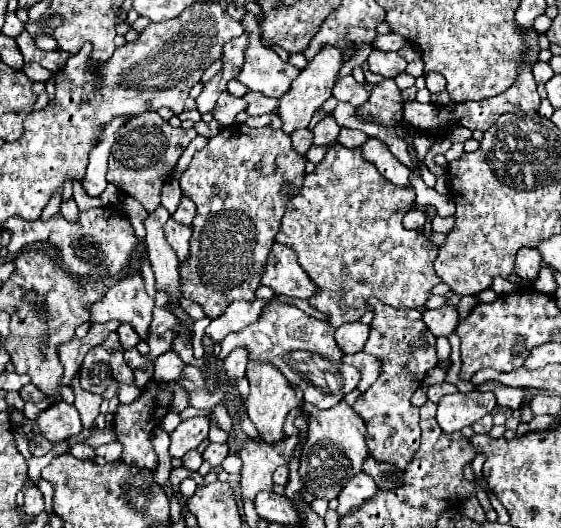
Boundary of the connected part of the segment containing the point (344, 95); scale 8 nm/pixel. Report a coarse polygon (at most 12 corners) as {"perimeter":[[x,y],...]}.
{"perimeter":[[351,75],[335,83],[337,101],[363,105],[371,85],[359,85]]}

